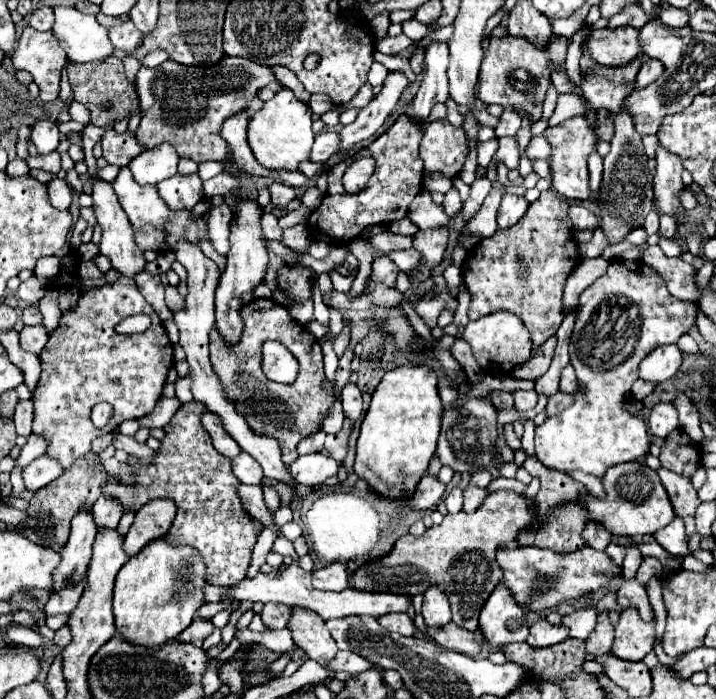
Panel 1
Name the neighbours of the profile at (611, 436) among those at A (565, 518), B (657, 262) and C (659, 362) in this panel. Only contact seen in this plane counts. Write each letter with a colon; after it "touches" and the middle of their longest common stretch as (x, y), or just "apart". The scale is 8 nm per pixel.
A: touches (547, 466)
B: touches (665, 283)
C: touches (650, 352)

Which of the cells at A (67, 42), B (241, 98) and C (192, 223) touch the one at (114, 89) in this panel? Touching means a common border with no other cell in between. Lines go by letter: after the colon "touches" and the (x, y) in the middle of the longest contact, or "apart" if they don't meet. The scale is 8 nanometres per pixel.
A: touches (90, 62)
B: touches (137, 98)
C: apart

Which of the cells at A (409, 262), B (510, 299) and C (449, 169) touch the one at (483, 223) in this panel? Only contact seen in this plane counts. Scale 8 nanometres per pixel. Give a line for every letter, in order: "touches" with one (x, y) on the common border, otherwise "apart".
A: apart
B: touches (489, 236)
C: apart

